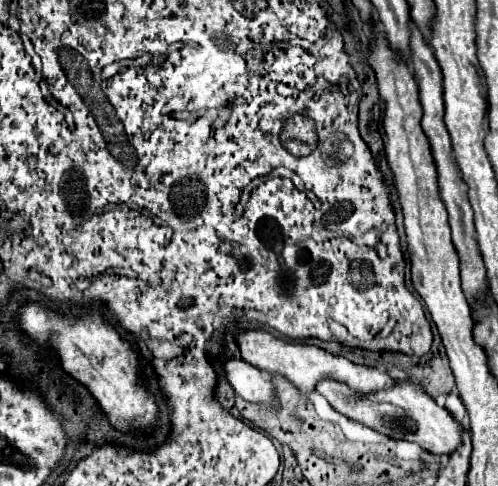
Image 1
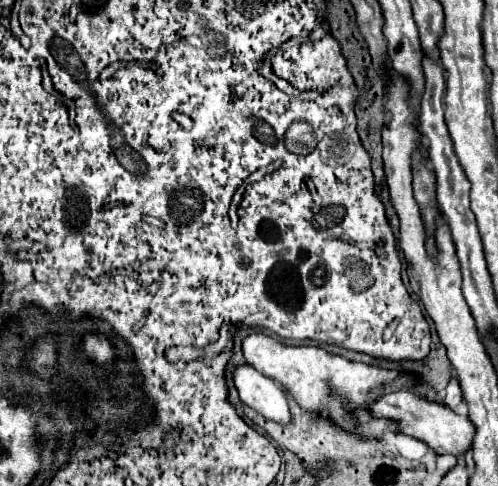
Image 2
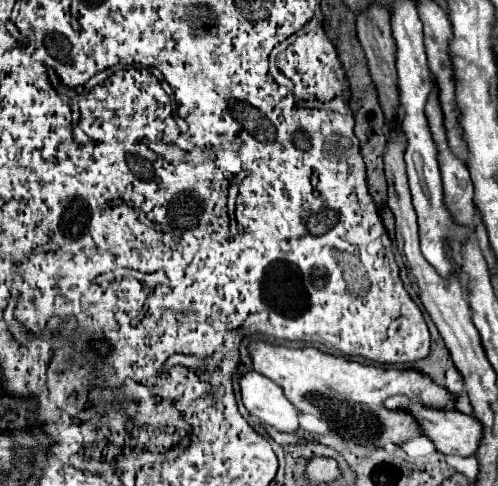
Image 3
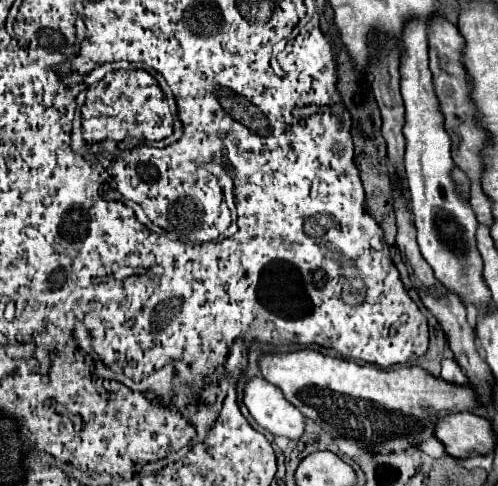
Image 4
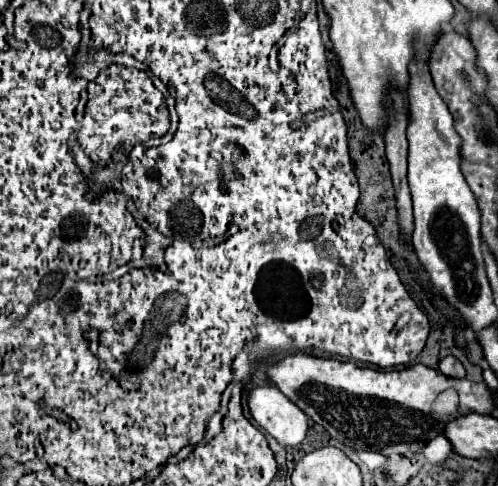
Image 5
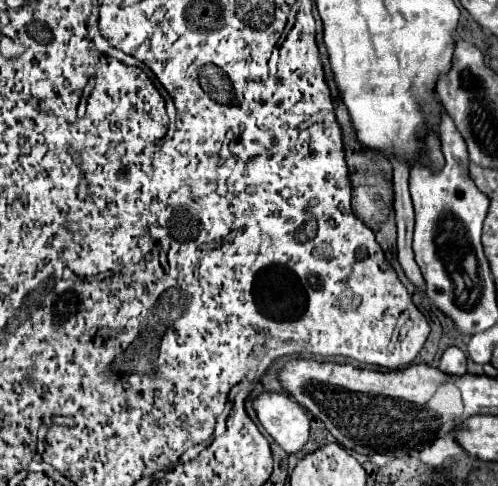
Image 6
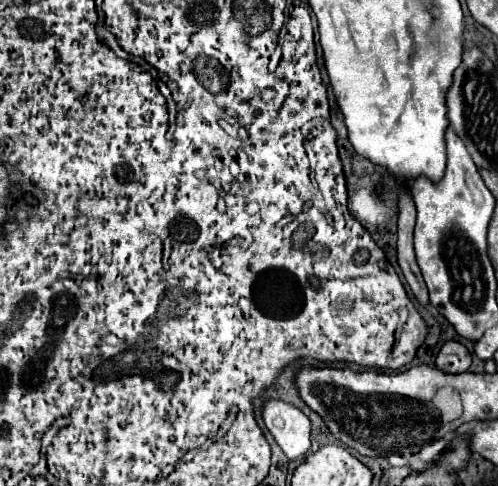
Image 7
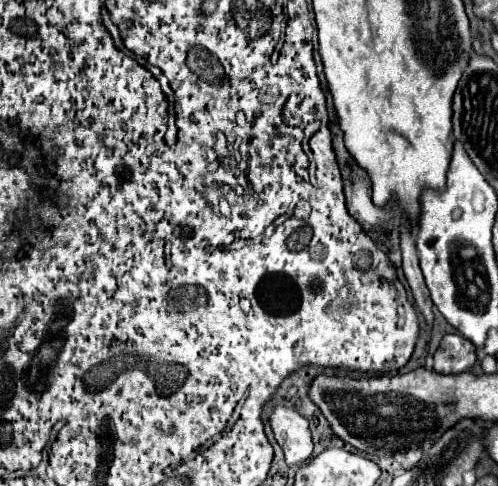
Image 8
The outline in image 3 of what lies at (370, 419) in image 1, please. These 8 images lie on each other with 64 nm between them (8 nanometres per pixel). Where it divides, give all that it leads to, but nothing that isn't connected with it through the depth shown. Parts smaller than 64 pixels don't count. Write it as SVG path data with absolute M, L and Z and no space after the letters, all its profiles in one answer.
M394 396L390 400L386 400L386 408L406 408L410 410L416 420L422 426L422 432L436 444L436 448L442 454L454 454L454 456L474 456L480 442L482 442L482 424L468 414L462 414L458 410L434 410L434 408L426 408L422 404L414 404L404 396Z

